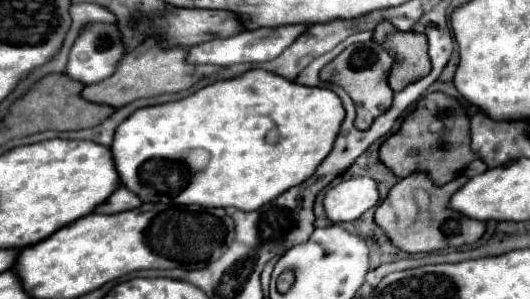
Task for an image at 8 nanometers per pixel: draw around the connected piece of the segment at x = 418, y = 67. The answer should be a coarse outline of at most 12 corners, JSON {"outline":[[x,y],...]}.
{"outline":[[381,20],[373,40],[393,54],[399,92],[431,70],[427,36]]}

